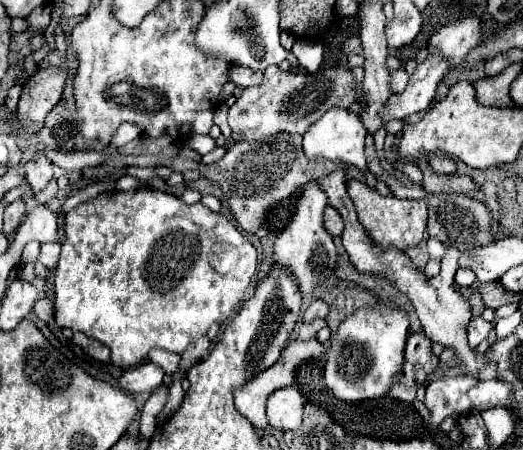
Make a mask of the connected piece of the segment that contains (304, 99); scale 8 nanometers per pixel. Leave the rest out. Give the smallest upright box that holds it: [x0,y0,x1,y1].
[229,67,355,141]

